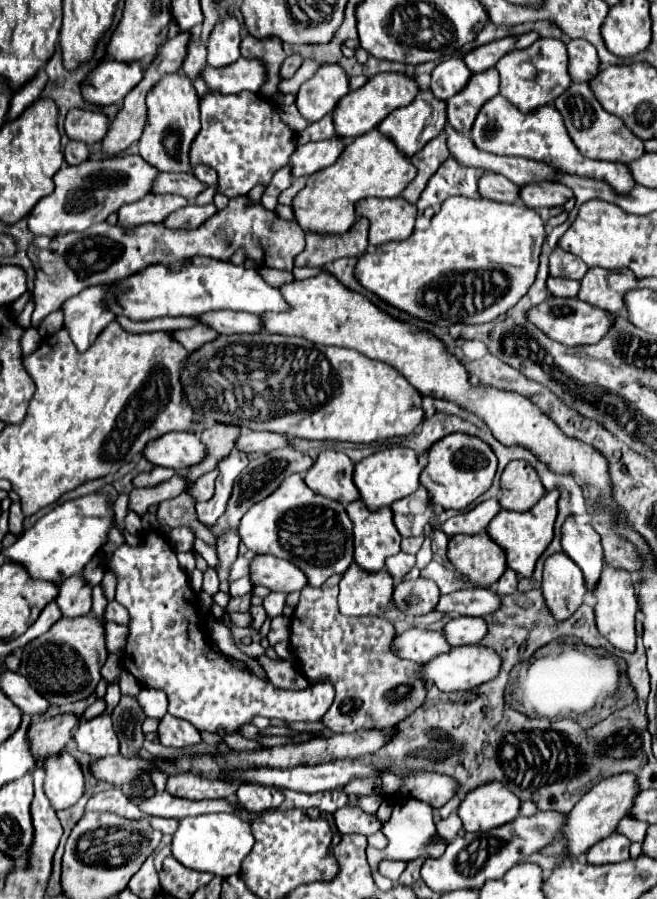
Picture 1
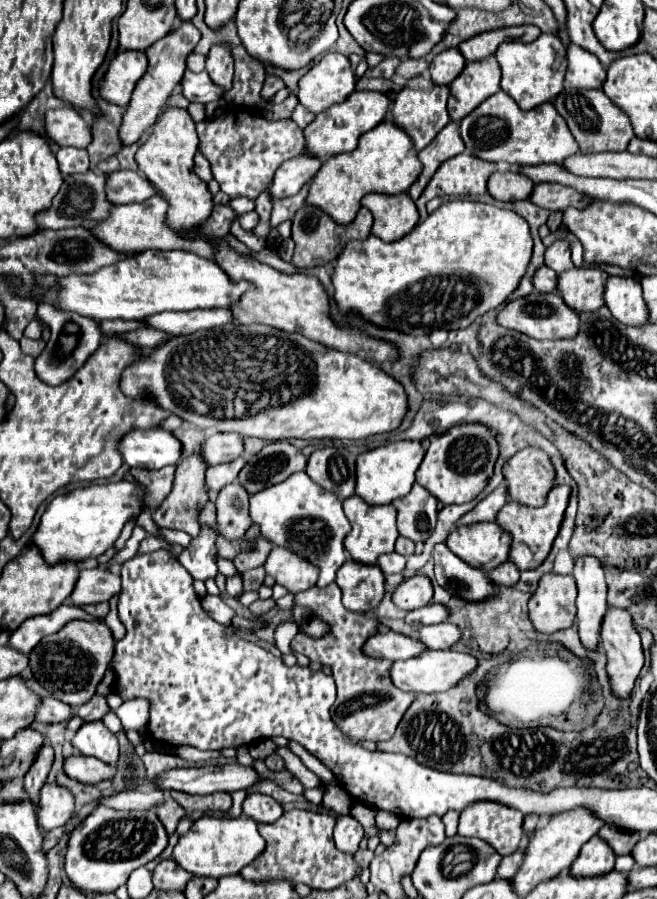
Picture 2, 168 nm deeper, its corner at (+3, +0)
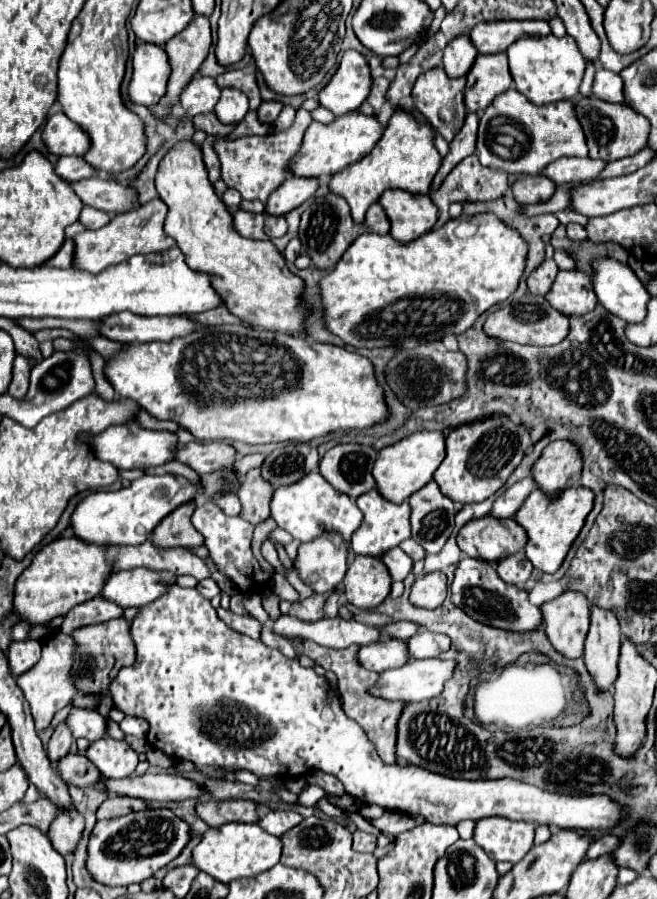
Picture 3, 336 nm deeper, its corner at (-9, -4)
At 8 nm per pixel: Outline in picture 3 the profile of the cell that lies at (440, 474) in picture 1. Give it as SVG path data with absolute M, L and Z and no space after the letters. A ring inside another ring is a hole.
M486 418L458 426L446 438L446 458L434 472L434 480L454 502L482 502L506 484L530 446L530 430L522 424L514 424L510 418ZM498 474L504 474L504 482Z

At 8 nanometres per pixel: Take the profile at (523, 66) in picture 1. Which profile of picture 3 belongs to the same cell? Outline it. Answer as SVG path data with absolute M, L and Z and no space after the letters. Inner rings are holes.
M548 34L544 38L520 38L508 48L508 58L516 90L540 106L558 100L572 100L578 94L586 70L586 62L572 36L556 38L554 34Z

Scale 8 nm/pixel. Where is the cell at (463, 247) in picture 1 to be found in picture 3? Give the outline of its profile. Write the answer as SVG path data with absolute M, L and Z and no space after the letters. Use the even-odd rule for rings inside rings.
M494 214L454 218L442 228L406 244L394 240L390 234L362 234L344 252L334 270L318 282L322 322L328 332L340 336L344 344L354 348L386 348L408 340L418 344L426 340L440 340L444 332L466 332L466 328L470 328L482 312L506 300L518 288L526 252L528 246L520 234L500 222ZM460 226L474 226L474 230L470 236L460 238L454 234Z

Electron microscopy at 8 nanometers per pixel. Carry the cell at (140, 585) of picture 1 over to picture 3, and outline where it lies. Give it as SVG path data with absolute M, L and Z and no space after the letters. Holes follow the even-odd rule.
M174 584L174 586L170 586L170 592L162 596L162 600L154 600L152 604L142 606L140 614L132 620L132 638L134 638L136 650L138 650L136 662L132 666L120 668L118 676L108 686L108 692L110 692L112 702L114 702L114 708L124 712L126 716L144 718L148 722L148 726L150 726L146 738L148 738L152 748L158 748L164 754L172 756L172 758L178 756L182 760L190 760L196 766L196 770L202 772L208 778L224 780L224 774L222 774L224 770L230 770L230 772L248 770L248 772L256 774L258 778L270 778L270 776L288 778L288 774L304 776L310 770L322 770L326 774L336 776L344 784L346 794L354 796L360 802L374 802L374 804L380 804L382 808L388 808L388 810L400 810L400 812L408 812L408 814L422 814L432 824L450 824L450 826L456 826L460 820L466 820L466 818L480 820L480 818L488 818L488 816L504 816L504 818L510 818L510 820L528 820L528 822L534 822L534 824L548 824L548 826L552 824L552 826L558 826L558 828L586 828L586 830L590 830L590 828L610 828L610 826L614 826L622 818L620 806L612 804L612 800L608 800L606 796L566 796L566 794L548 792L548 790L542 790L542 788L536 788L536 786L512 780L512 778L502 778L502 780L456 780L456 778L448 778L448 776L440 776L440 774L428 772L424 768L416 768L412 764L410 766L400 766L400 764L386 766L386 764L380 764L380 756L376 756L376 750L372 748L372 742L368 740L368 736L364 736L364 730L354 720L350 720L344 714L338 696L328 688L328 682L326 682L324 676L318 676L314 670L300 666L300 662L296 658L290 660L280 650L268 648L264 642L252 640L252 638L232 630L230 626L226 626L218 618L218 614L212 608L212 604L208 600L204 600L196 592L196 588L180 588L178 584Z

